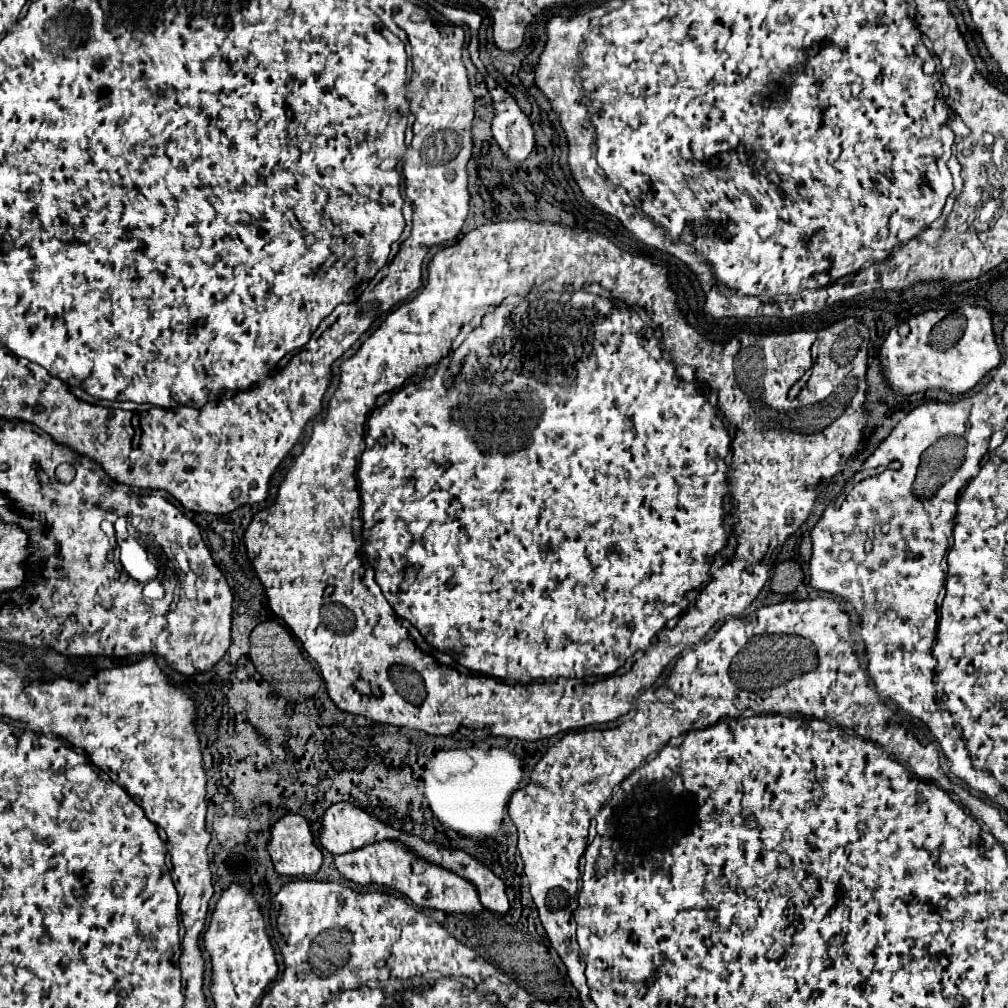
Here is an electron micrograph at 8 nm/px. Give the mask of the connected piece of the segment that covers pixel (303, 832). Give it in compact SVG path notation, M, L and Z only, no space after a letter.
M284 815L274 827L272 827L272 837L268 843L268 853L272 857L274 869L280 875L288 875L288 877L310 877L314 875L320 867L322 867L322 853L314 843L314 835L312 835L312 827L310 821L302 815Z

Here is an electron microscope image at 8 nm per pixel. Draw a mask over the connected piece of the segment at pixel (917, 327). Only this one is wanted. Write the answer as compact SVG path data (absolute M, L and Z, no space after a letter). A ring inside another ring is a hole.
M962 305L954 311L924 311L920 315L910 317L906 325L908 325L906 335L900 335L896 327L890 329L880 349L884 375L892 385L892 389L900 395L912 395L928 389L946 389L950 393L966 393L988 373L988 369L994 369L1000 363L1000 351L998 351L994 329L992 329L992 313L986 307Z

